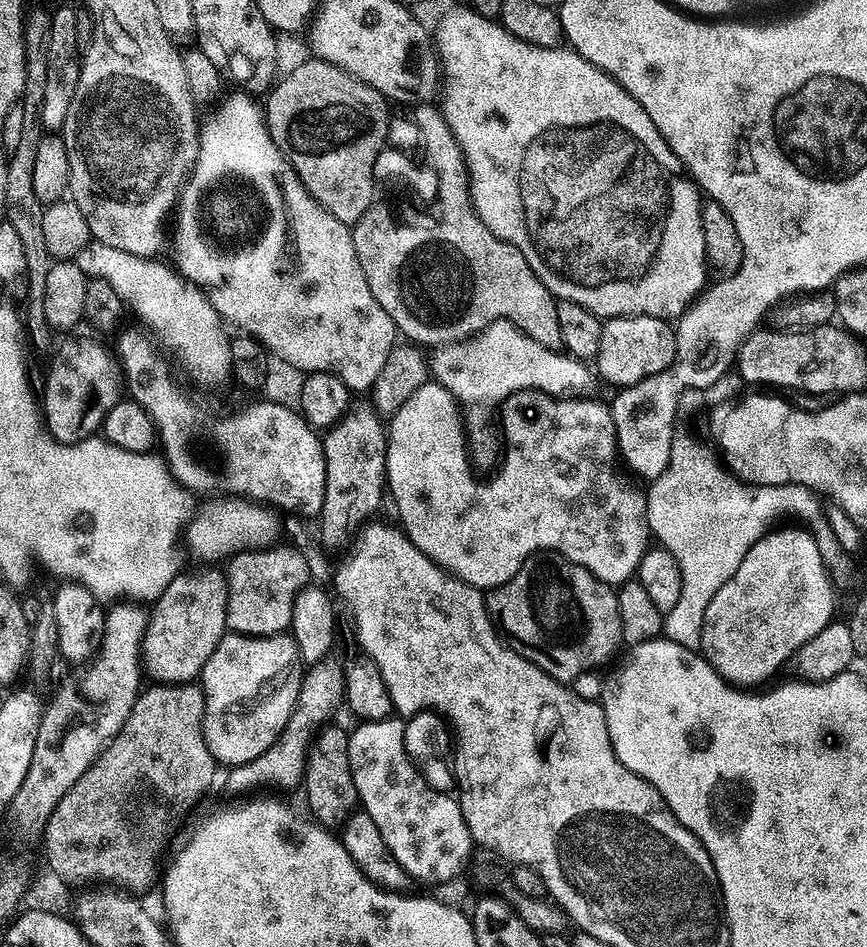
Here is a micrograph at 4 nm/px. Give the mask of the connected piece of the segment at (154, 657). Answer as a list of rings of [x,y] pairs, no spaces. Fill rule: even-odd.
[[[204,566],[201,572],[181,571],[174,582],[164,585],[163,592],[157,595],[154,607],[148,620],[148,630],[144,635],[142,649],[142,664],[153,677],[153,681],[161,684],[183,684],[192,682],[203,673],[210,654],[225,636],[228,623],[226,622],[226,606],[228,605],[228,578],[216,566]]]

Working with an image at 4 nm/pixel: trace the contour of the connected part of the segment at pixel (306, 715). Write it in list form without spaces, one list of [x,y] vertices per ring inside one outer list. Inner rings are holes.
[[[322,662],[313,665],[304,673],[304,681],[298,694],[298,702],[292,708],[290,722],[282,730],[282,734],[257,760],[235,765],[228,776],[228,788],[232,792],[248,792],[251,788],[262,790],[266,784],[274,784],[278,788],[301,787],[304,778],[304,763],[308,761],[308,747],[312,745],[312,737],[321,726],[336,712],[336,707],[344,704],[344,670],[338,663]]]

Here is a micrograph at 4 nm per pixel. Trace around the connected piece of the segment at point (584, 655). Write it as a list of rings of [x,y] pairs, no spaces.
[[[559,554],[528,557],[510,582],[487,593],[486,603],[488,616],[504,643],[561,682],[573,682],[583,672],[599,669],[599,664],[606,663],[622,644],[622,618],[618,618],[616,588]]]

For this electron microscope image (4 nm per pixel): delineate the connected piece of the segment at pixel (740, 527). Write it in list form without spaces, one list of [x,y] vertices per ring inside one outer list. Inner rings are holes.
[[[677,435],[670,446],[670,462],[658,479],[651,481],[646,488],[648,502],[648,531],[659,547],[666,549],[678,562],[682,570],[682,598],[674,605],[674,610],[664,613],[663,635],[678,646],[693,650],[700,648],[702,642],[703,618],[706,608],[718,588],[722,586],[737,570],[747,551],[758,542],[776,519],[786,512],[793,512],[807,524],[806,528],[816,537],[821,554],[840,558],[844,555],[830,523],[825,516],[825,505],[820,504],[821,497],[815,491],[801,484],[779,484],[778,486],[762,486],[761,484],[745,484],[743,480],[725,470],[725,467],[703,452],[688,436]]]

